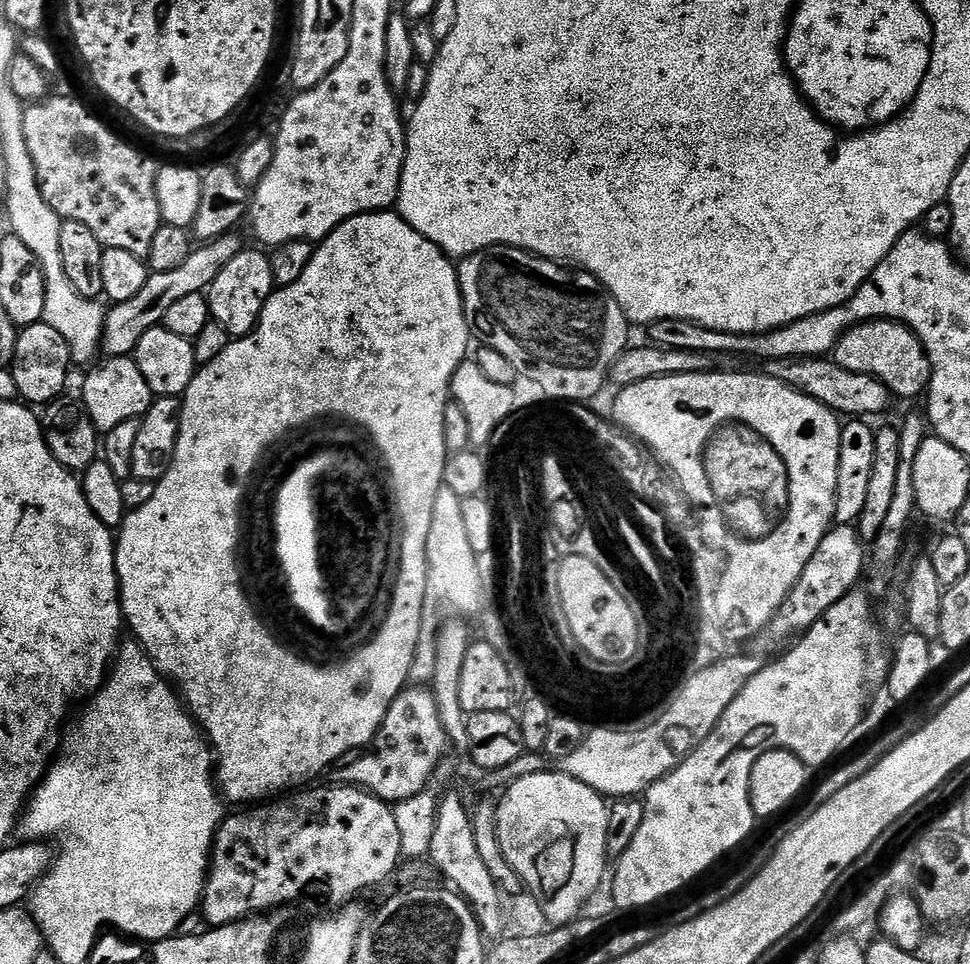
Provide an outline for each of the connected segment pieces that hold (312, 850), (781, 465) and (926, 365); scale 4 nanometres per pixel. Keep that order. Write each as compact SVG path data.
M343 786L344 788L316 788L300 790L295 794L285 795L275 802L264 802L259 806L249 807L247 810L236 810L233 814L225 815L220 822L220 829L216 831L216 839L212 841L212 859L208 865L208 881L204 883L204 899L202 913L204 912L205 925L221 928L227 924L236 924L239 920L247 920L250 916L267 914L277 908L287 908L299 905L299 900L317 900L320 904L329 904L329 909L339 910L353 902L359 901L363 892L376 888L379 884L387 882L391 876L397 875L402 864L401 835L395 821L393 805L385 800L365 792L363 788Z
M726 428L718 432L708 443L704 453L704 469L711 484L712 493L721 504L720 510L729 529L741 539L761 540L768 537L783 520L788 511L789 478L785 463L767 441L756 433L742 428Z
M870 320L851 328L835 346L834 363L848 372L873 376L888 387L893 397L901 396L904 400L923 397L932 380L932 367L919 338L905 324L894 320Z

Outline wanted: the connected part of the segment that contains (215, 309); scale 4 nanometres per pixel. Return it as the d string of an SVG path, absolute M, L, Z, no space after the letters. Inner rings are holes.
M245 247L234 254L234 258L230 258L226 266L222 266L218 278L214 278L214 282L206 290L212 320L222 326L222 330L226 330L229 338L249 336L256 329L262 310L276 288L274 270L270 270L269 253L259 247L251 247Z

